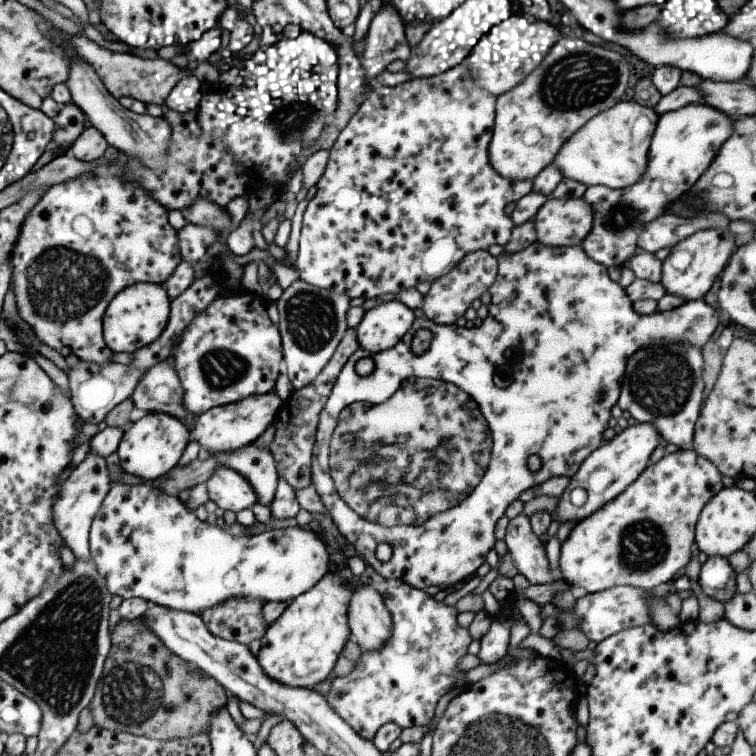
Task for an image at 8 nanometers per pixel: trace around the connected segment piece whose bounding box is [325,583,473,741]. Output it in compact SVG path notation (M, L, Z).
M408 583L401 586L388 587L383 599L392 614L392 636L380 648L380 652L363 652L356 662L354 670L332 680L330 692L325 696L330 708L342 717L362 738L373 740L381 726L394 722L400 728L422 726L426 728L436 710L438 700L447 692L456 689L456 682L463 680L467 684L466 671L458 668L458 662L468 653L468 646L473 641L468 629L458 625L458 610L453 606L446 606L442 599L429 596L424 590L412 588Z

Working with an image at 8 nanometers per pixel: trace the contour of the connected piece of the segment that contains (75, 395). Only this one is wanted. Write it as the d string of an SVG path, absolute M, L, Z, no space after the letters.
M78 361L75 368L68 367L67 376L74 410L85 423L98 425L105 420L110 410L131 398L140 378L146 372L148 368L136 368L132 364L114 363L110 366L98 366L98 364L84 364Z

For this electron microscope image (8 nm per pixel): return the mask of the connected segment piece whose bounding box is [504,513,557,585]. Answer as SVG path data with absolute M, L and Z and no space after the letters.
M521 513L510 519L504 540L516 569L530 585L557 582L546 558L545 541L534 534L528 516Z

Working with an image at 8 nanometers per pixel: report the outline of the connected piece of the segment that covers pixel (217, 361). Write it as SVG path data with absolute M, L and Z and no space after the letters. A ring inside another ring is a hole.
M245 291L232 297L223 294L216 298L184 330L182 342L176 346L172 356L184 394L180 406L186 408L186 412L194 416L204 414L207 410L217 406L240 402L248 396L274 391L276 380L283 371L280 369L283 348L277 324L274 324L268 316L264 295L258 295L252 291Z

